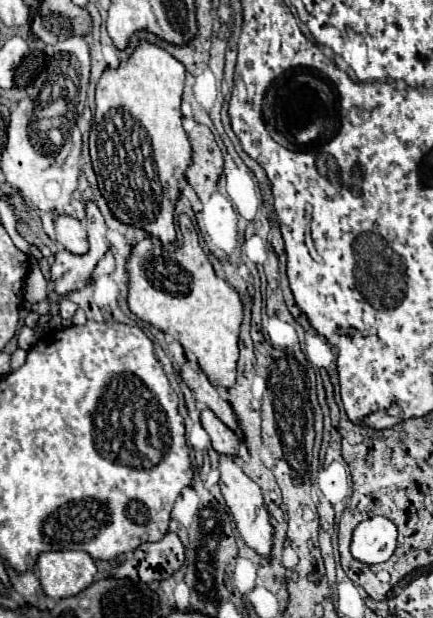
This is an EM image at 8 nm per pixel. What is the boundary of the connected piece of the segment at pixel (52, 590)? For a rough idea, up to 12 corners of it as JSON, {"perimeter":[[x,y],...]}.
{"perimeter":[[45,551],[37,571],[55,601],[97,577],[85,551]]}

